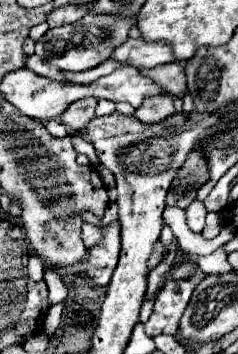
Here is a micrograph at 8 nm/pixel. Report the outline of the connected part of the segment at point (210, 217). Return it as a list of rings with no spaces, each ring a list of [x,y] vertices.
[[[209,212],[206,217],[204,229],[201,233],[202,236],[208,240],[213,239],[220,233],[221,229],[222,226],[219,222],[219,215],[215,212]]]

